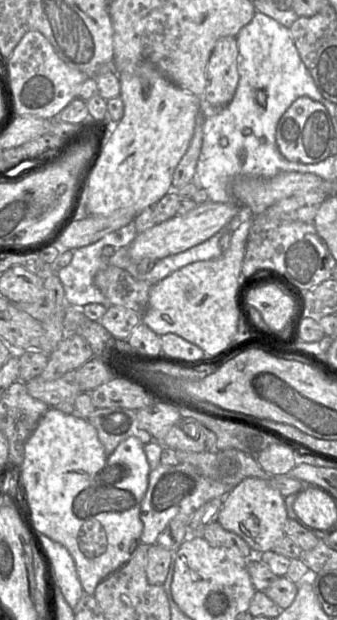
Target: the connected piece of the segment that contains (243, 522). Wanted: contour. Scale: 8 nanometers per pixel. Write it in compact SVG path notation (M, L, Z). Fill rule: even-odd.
M248 477L233 487L223 499L218 522L250 546L254 555L271 550L285 534L288 520L284 497L266 480Z

